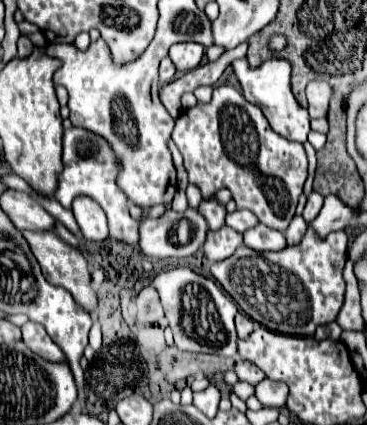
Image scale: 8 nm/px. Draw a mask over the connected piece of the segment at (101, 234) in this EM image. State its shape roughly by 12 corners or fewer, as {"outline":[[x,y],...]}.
{"outline":[[88,196],[72,212],[86,240],[109,235],[106,214]]}

